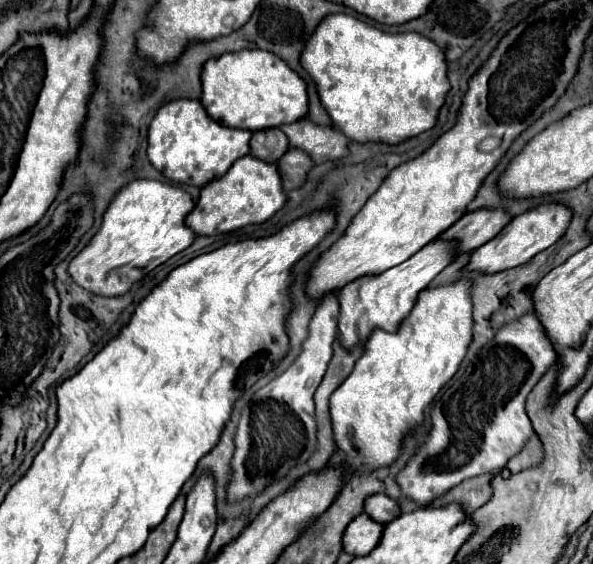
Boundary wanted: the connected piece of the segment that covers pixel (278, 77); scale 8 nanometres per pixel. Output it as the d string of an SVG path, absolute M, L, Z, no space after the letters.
M239 51L225 53L219 59L209 59L203 67L201 103L207 113L225 127L263 131L295 123L307 117L309 97L307 83L283 61L269 51Z

